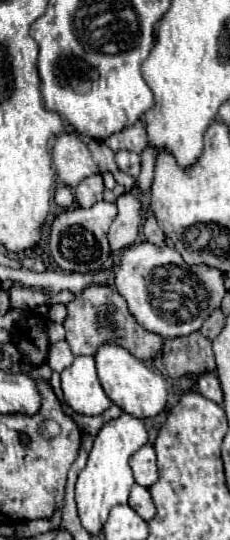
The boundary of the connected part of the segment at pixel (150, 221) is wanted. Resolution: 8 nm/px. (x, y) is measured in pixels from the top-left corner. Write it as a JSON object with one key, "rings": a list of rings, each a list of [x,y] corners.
{"rings":[[[146,209],[146,217],[144,217],[144,223],[142,223],[142,233],[144,233],[146,241],[156,243],[156,245],[164,245],[164,233],[158,227],[156,217],[154,217],[154,213],[150,209]]]}

